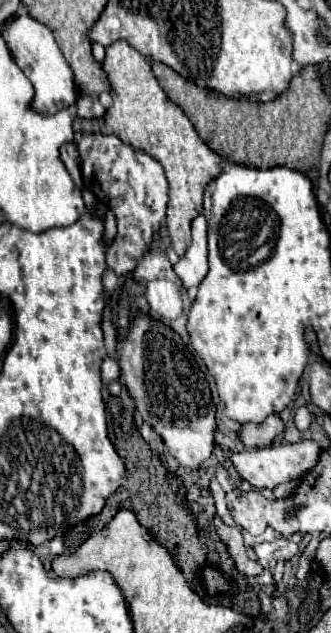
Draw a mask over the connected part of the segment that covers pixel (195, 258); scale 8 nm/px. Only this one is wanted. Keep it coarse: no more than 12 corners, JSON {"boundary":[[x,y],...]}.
{"boundary":[[206,219],[192,221],[192,245],[174,263],[184,289],[208,273]]}

